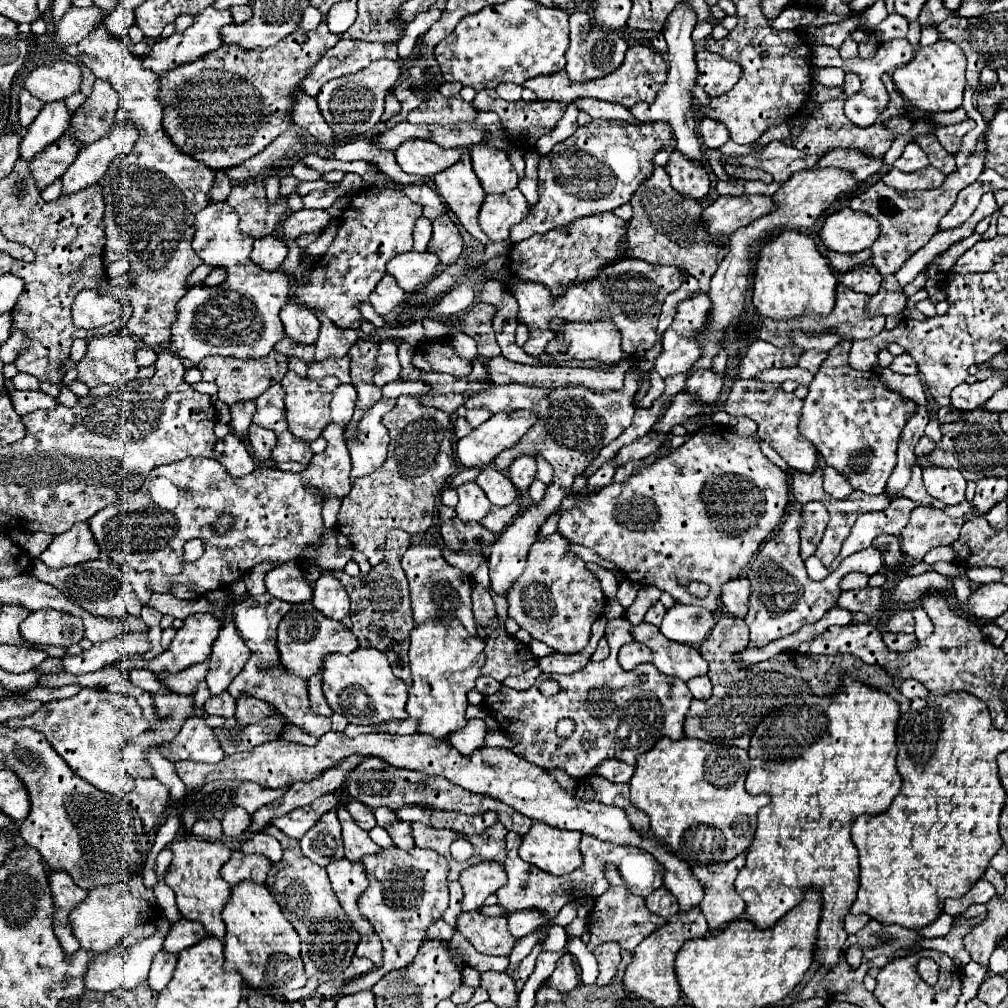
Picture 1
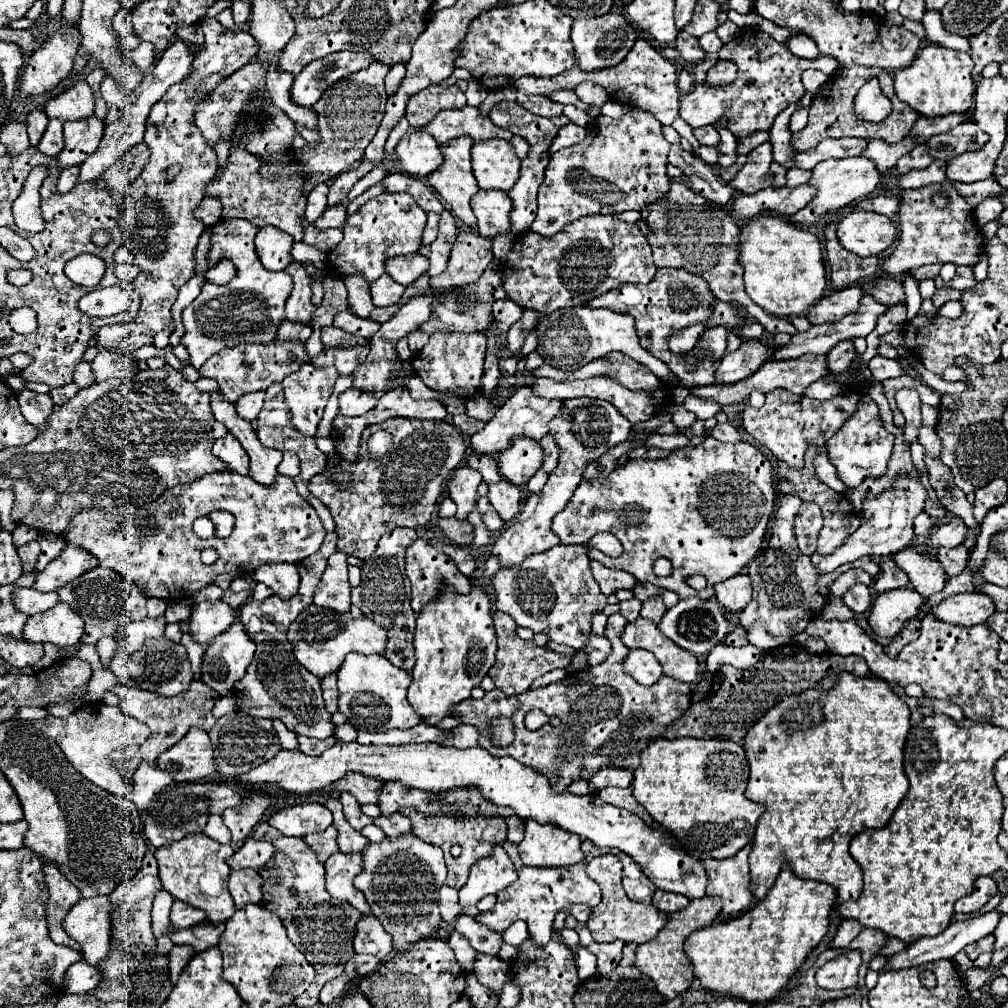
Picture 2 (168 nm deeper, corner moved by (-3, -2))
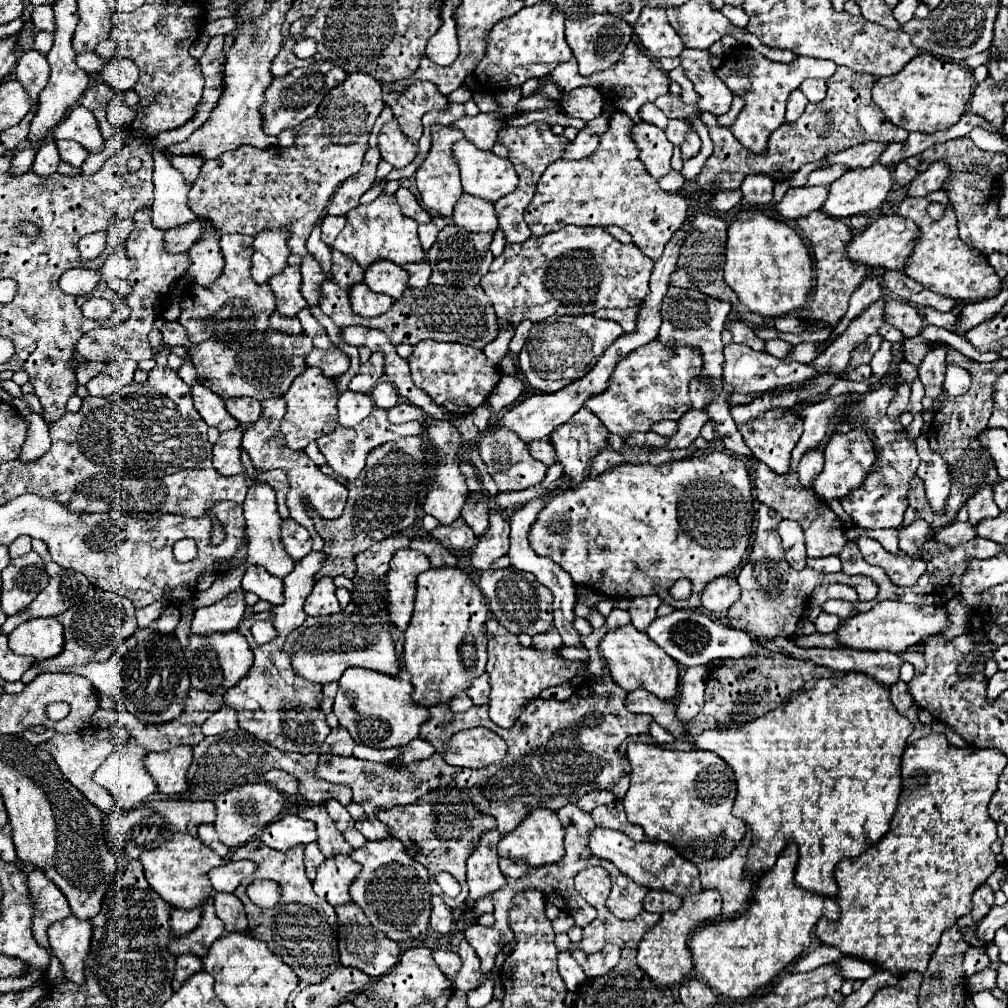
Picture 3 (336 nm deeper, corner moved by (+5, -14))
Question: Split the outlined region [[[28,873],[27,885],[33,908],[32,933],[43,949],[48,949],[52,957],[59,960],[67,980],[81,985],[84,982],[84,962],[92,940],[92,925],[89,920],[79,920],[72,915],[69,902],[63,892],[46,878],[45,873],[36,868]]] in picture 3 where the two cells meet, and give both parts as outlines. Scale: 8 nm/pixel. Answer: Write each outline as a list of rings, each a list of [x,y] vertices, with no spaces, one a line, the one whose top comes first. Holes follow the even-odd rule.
[[[36,868],[28,873],[27,885],[33,908],[32,933],[43,949],[50,949],[47,929],[72,915],[69,902],[63,892],[46,878],[45,873]]]
[[[71,915],[49,926],[47,936],[49,951],[59,960],[67,980],[81,985],[84,982],[84,962],[92,940],[91,922]]]

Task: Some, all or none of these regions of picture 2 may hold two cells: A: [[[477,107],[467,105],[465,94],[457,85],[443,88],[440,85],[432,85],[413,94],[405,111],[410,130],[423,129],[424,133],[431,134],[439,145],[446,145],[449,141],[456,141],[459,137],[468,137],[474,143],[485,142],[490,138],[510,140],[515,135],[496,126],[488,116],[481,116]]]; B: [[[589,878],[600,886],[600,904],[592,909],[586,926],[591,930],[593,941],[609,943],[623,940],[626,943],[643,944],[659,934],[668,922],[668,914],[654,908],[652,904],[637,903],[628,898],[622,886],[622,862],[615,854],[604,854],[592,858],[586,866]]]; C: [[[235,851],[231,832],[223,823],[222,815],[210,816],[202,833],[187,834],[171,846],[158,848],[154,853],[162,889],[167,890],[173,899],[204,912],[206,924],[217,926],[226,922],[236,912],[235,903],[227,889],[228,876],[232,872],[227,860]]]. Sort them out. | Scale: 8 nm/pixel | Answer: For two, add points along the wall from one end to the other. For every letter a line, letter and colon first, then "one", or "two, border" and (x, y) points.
A: two, border (466, 105), (459, 109), (443, 109), (421, 128)
B: one
C: two, border (202, 833), (214, 841), (231, 844)

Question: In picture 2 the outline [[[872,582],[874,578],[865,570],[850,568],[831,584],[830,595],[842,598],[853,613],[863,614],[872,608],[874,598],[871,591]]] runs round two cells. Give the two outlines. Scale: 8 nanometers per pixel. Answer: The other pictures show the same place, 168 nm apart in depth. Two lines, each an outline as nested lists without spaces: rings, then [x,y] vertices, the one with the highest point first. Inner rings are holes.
[[[850,568],[844,574],[840,574],[831,584],[830,595],[832,597],[842,598],[845,592],[855,584],[866,584],[871,586],[874,578],[871,577],[865,570],[860,568]]]
[[[855,584],[851,586],[844,596],[842,596],[843,602],[846,606],[853,610],[853,613],[863,614],[872,608],[874,594],[871,591],[871,586],[866,584]]]

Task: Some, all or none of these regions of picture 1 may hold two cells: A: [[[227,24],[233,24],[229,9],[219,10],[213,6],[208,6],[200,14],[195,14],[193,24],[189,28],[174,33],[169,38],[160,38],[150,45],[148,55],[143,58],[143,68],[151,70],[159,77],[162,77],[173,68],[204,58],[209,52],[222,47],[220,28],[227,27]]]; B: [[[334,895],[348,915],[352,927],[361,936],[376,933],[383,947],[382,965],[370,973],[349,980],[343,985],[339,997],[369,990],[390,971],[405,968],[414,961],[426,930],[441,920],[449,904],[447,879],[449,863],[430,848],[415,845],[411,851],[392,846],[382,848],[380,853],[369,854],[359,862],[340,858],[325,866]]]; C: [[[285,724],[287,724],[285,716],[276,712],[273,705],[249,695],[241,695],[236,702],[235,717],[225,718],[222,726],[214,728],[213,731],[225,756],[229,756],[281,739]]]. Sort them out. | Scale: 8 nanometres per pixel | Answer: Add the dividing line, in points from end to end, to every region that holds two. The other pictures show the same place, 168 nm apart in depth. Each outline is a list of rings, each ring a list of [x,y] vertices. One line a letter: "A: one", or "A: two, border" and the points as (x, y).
A: one
B: two, border (362, 861), (367, 886), (357, 898), (356, 903), (359, 912), (371, 924), (375, 932)
C: two, border (276, 712), (247, 724), (234, 719)

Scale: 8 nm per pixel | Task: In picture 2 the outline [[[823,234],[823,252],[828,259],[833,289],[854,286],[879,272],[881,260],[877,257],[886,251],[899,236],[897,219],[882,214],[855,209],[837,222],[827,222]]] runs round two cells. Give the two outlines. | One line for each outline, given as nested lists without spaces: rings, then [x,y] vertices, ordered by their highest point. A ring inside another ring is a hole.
[[[855,209],[837,221],[836,238],[840,246],[860,257],[878,257],[898,236],[897,219],[875,212]]]
[[[827,222],[823,234],[823,252],[828,259],[833,289],[854,286],[879,272],[881,260],[875,256],[860,257],[840,246],[836,238],[837,222]]]

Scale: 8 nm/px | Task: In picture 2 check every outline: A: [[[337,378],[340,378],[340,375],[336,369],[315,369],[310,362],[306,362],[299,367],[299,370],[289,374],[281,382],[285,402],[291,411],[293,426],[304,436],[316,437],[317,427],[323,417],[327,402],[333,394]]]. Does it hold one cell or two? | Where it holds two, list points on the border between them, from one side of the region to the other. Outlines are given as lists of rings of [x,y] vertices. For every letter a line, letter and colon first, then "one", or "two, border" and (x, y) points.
A: one

